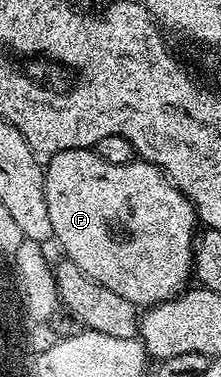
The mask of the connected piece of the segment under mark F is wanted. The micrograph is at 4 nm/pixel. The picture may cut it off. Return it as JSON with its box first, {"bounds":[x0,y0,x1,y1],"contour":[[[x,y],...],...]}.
{"bounds":[43,149,197,307],"contour":[[[70,149],[54,153],[46,162],[43,186],[45,187],[45,203],[49,207],[49,223],[53,223],[55,232],[54,240],[59,241],[60,247],[63,248],[62,256],[73,262],[89,279],[101,283],[101,287],[109,287],[109,291],[117,291],[117,295],[121,295],[121,299],[129,299],[129,303],[133,303],[137,307],[160,305],[163,301],[169,301],[171,298],[179,296],[188,288],[187,280],[192,280],[195,264],[197,214],[190,199],[177,186],[172,185],[163,170],[142,159],[118,165],[117,163],[105,163],[105,159],[101,159],[99,154],[91,149]]]}

